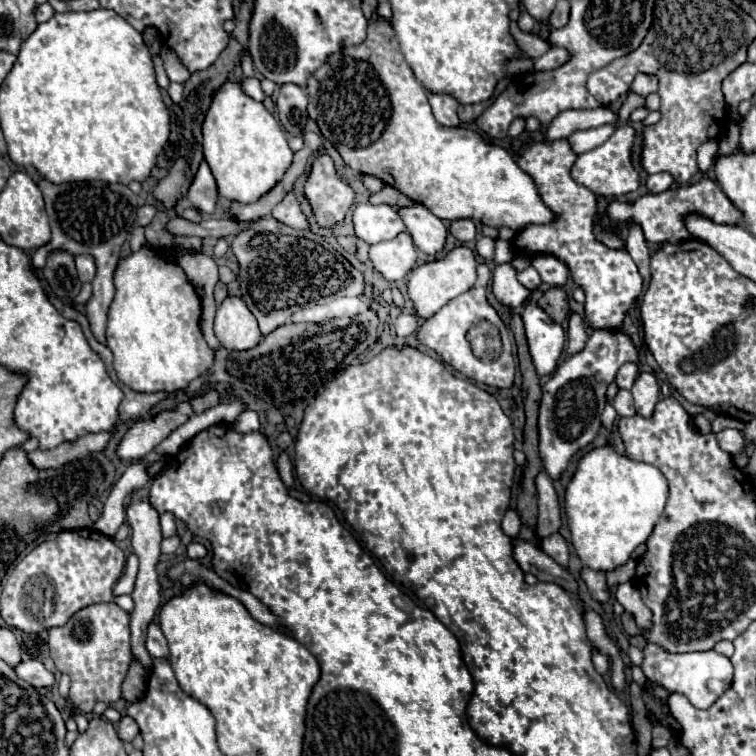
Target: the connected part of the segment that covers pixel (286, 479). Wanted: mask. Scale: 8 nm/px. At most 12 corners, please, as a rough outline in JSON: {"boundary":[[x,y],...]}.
{"boundary":[[286,452],[276,460],[278,474],[286,486],[294,484],[292,464]]}

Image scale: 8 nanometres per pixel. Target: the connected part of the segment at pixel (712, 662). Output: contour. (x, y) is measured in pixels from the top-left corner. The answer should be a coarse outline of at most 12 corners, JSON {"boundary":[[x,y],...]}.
{"boundary":[[647,642],[642,670],[710,708],[732,684],[726,656],[670,654]]}

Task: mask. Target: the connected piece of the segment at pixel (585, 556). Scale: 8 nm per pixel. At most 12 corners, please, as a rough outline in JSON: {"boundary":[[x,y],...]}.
{"boundary":[[588,452],[566,488],[582,564],[624,566],[652,534],[658,468]]}

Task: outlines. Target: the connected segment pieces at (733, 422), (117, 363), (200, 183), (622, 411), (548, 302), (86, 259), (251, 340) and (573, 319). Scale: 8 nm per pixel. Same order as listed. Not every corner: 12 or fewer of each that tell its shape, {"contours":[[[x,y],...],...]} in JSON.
{"contours":[[[718,414],[712,422],[712,430],[724,428],[744,430],[744,422]],[[144,246],[120,262],[106,346],[120,382],[178,390],[214,364],[200,296]],[[206,162],[200,164],[188,200],[204,216],[216,208],[216,180]],[[628,390],[614,398],[618,416],[634,416],[634,402]],[[548,288],[536,302],[554,322],[568,312],[568,296],[562,288]],[[90,254],[76,256],[76,270],[82,282],[92,282],[96,264]],[[238,296],[216,310],[214,334],[228,350],[250,350],[258,322]],[[580,314],[570,316],[568,354],[586,346],[586,324]]]}

